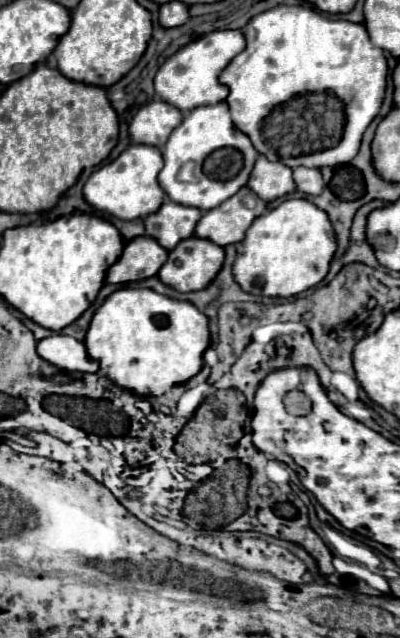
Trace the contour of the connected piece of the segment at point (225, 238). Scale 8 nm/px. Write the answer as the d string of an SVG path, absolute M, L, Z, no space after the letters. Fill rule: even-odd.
M248 186L240 188L220 206L204 212L196 224L196 236L212 240L218 246L242 242L254 218L266 214L266 202Z

